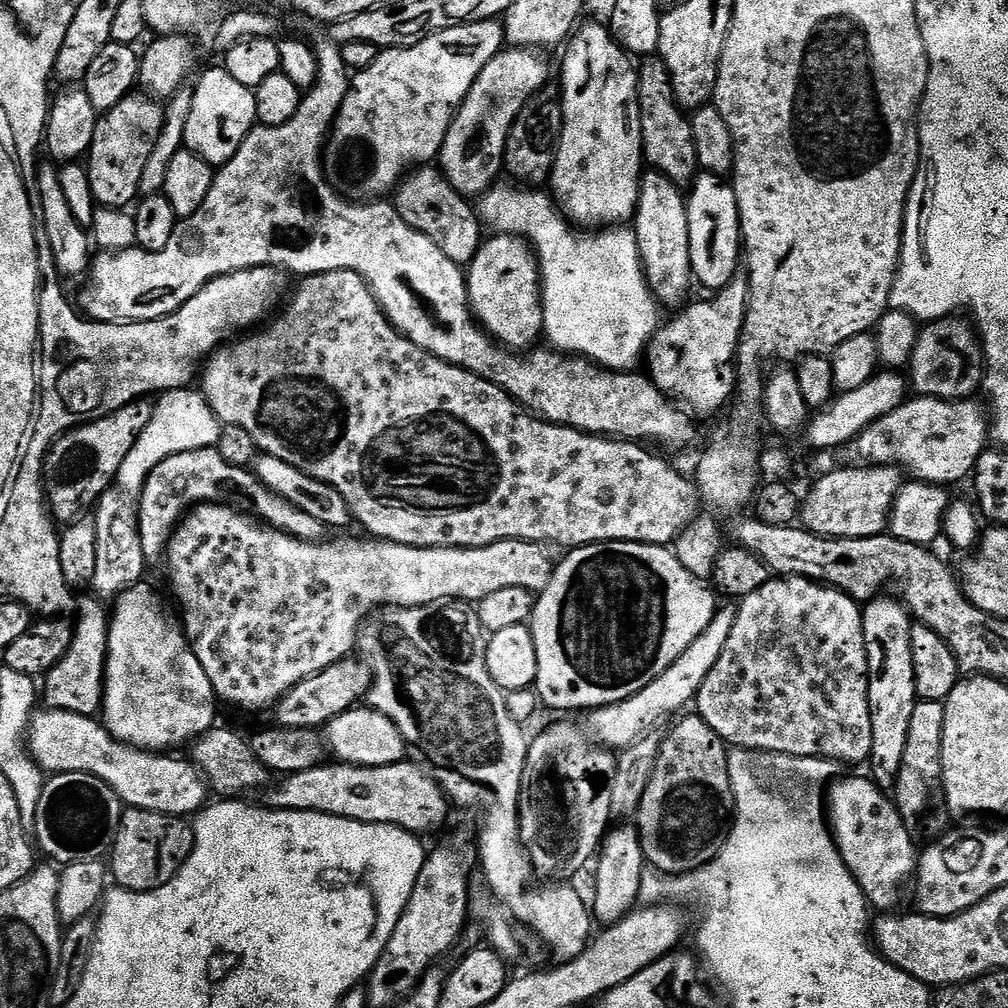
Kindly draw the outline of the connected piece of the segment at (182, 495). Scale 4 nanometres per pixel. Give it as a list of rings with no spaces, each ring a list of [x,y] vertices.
[[[217,448],[187,450],[154,466],[138,497],[138,538],[142,538],[142,554],[149,565],[156,564],[159,560],[161,563],[165,559],[172,533],[197,504],[227,504],[229,508],[246,512],[265,525],[299,540],[320,542],[326,536],[322,522],[318,522],[304,510],[298,510],[276,492],[269,491],[253,471],[230,466],[230,462],[222,458]]]

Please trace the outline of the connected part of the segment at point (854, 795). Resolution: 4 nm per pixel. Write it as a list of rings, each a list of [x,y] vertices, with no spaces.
[[[867,775],[848,776],[837,779],[831,785],[828,792],[828,821],[832,838],[836,842],[836,848],[842,854],[850,874],[858,882],[858,886],[864,891],[869,905],[881,913],[888,914],[900,904],[900,887],[913,879],[918,868],[918,848],[912,845],[913,833],[909,832],[904,824],[904,816],[896,809],[895,799],[889,793],[881,792],[880,787]]]

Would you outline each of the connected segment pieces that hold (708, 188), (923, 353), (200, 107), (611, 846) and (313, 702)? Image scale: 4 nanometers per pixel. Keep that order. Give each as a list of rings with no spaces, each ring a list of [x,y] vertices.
[[[711,174],[697,175],[686,196],[688,229],[690,230],[690,262],[692,276],[704,288],[719,290],[738,275],[742,264],[740,215],[731,183]]]
[[[956,314],[943,316],[917,331],[912,357],[906,365],[906,380],[916,396],[966,400],[977,395],[976,388],[978,392],[982,384],[982,344],[975,327],[960,318]]]
[[[223,66],[208,68],[192,88],[190,118],[186,118],[184,127],[184,148],[214,166],[223,166],[238,154],[242,142],[257,124],[255,91],[242,86]]]
[[[624,822],[621,828],[613,827],[611,831],[605,835],[604,839],[600,842],[600,847],[598,849],[598,855],[594,860],[594,868],[596,864],[596,889],[593,890],[592,896],[590,895],[590,911],[594,917],[595,923],[600,926],[607,926],[610,924],[616,924],[623,918],[623,916],[628,915],[629,912],[633,911],[637,907],[638,899],[641,897],[640,895],[640,886],[642,884],[642,878],[644,877],[646,871],[646,861],[644,859],[644,851],[640,846],[640,833],[636,831],[635,827],[631,823]]]
[[[345,658],[332,664],[326,670],[312,675],[296,684],[273,707],[272,714],[279,727],[310,728],[313,730],[323,727],[338,714],[347,712],[363,701],[372,686],[372,672],[363,659]]]

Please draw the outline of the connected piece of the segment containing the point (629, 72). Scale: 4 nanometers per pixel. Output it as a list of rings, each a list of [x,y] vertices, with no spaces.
[[[581,23],[573,31],[564,50],[564,65],[560,68],[558,83],[564,125],[556,144],[550,195],[561,213],[581,229],[600,230],[605,226],[620,226],[635,217],[640,177],[646,164],[636,97],[637,69],[628,53],[612,39],[612,33],[605,25],[603,28],[600,24]]]

